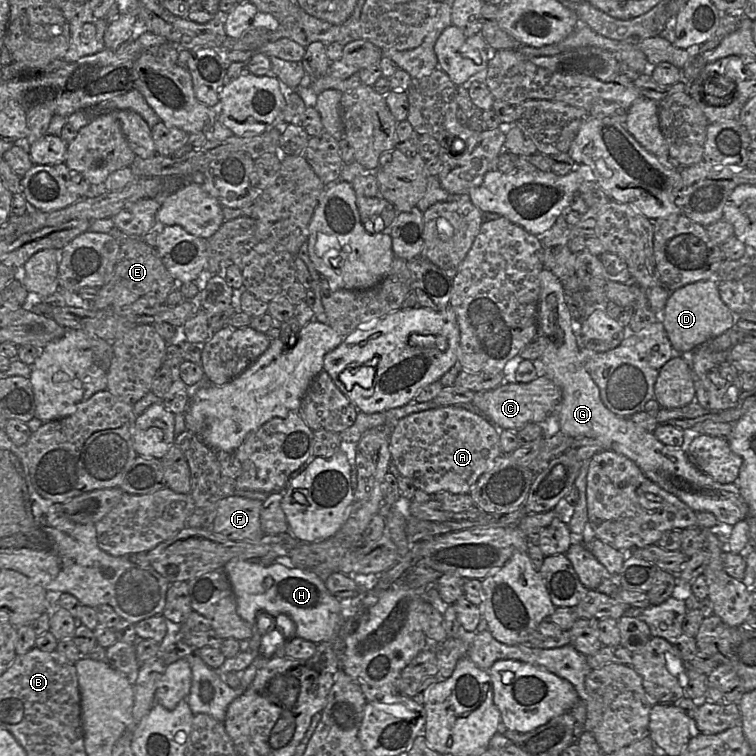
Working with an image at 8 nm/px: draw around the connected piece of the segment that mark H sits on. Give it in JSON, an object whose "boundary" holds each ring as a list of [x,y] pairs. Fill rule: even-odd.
{"boundary":[[[242,559],[230,560],[223,571],[231,583],[238,615],[252,628],[256,623],[259,625],[259,613],[268,614],[268,617],[260,618],[260,624],[265,628],[276,622],[278,614],[286,614],[295,624],[295,637],[319,644],[336,635],[341,602],[329,592],[324,580],[312,571],[289,568],[279,563],[263,566]]]}

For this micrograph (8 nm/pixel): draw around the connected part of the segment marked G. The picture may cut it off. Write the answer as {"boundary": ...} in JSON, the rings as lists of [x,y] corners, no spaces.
{"boundary":[[[547,268],[540,274],[537,326],[540,335],[547,338],[547,346],[540,357],[545,375],[562,390],[562,400],[554,412],[556,426],[562,433],[572,438],[593,438],[603,450],[627,457],[649,480],[678,497],[695,512],[712,513],[719,524],[734,525],[748,518],[748,505],[735,483],[716,482],[700,471],[682,449],[661,443],[652,432],[645,431],[630,418],[616,415],[604,405],[598,386],[580,361],[577,326],[568,312],[561,280]]]}

